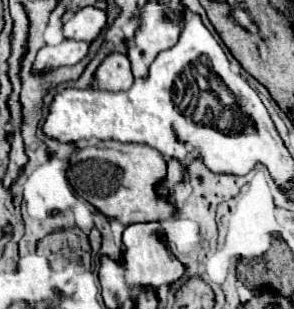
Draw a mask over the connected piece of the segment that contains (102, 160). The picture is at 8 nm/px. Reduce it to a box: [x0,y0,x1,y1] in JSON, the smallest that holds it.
[69,142,175,226]

